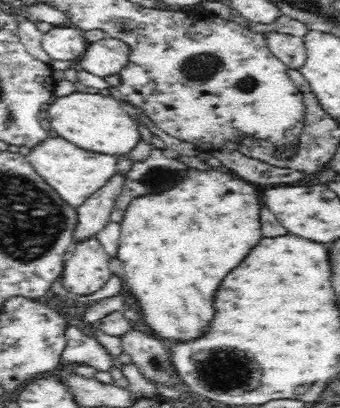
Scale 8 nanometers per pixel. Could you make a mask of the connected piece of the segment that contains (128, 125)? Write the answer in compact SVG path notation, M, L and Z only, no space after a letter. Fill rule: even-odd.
M75 92L50 105L47 112L53 132L82 150L118 158L130 154L141 142L138 124L125 113L123 104L110 96Z

